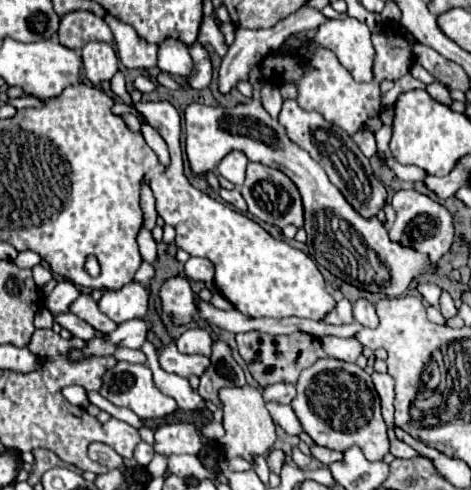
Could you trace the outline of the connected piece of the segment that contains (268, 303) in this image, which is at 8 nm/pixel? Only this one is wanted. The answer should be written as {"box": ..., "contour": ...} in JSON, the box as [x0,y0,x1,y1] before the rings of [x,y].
{"box":[135,102,333,318],"contour":[[[139,102],[135,106],[145,120],[161,134],[169,146],[171,164],[165,172],[151,180],[151,190],[157,202],[157,214],[175,228],[175,244],[191,256],[209,258],[215,264],[217,290],[243,314],[253,318],[323,318],[333,306],[333,296],[325,290],[325,280],[317,264],[287,242],[275,240],[255,220],[235,212],[227,204],[219,204],[201,190],[193,188],[183,176],[181,162],[181,120],[179,112],[169,102]]]}

